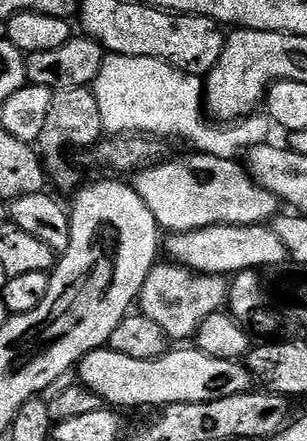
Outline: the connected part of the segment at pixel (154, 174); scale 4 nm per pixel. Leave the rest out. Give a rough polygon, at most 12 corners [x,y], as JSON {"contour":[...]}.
{"contour":[[199,153],[134,175],[165,232],[255,227],[276,195]]}

